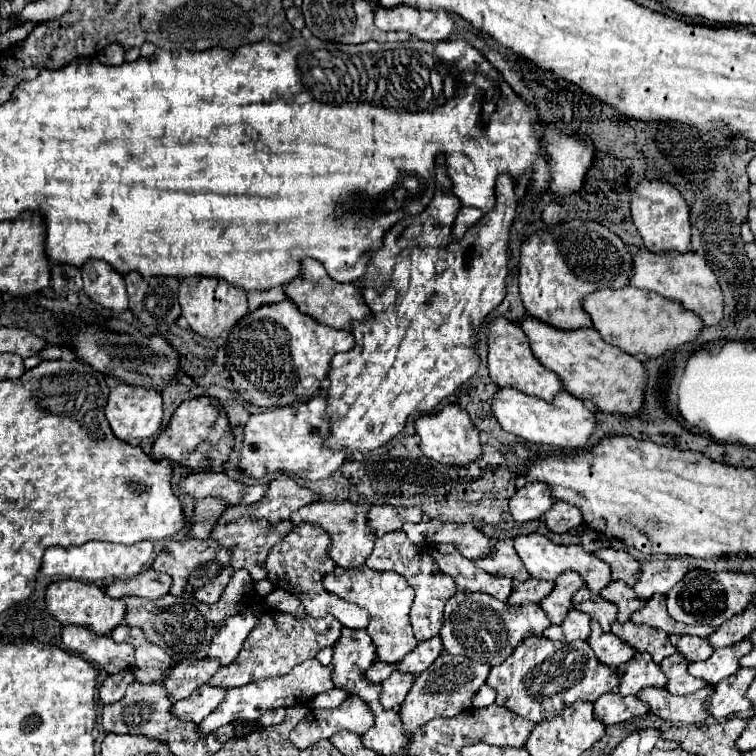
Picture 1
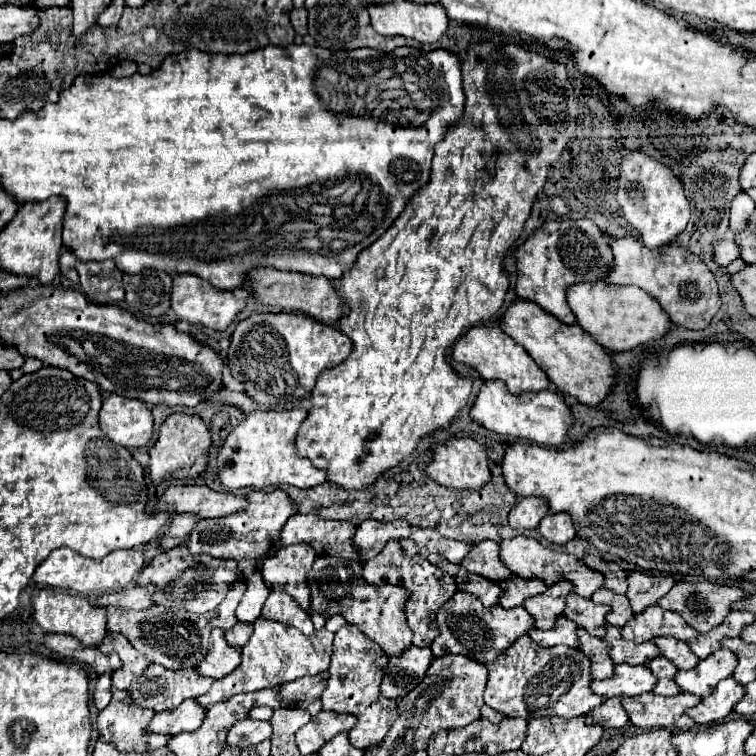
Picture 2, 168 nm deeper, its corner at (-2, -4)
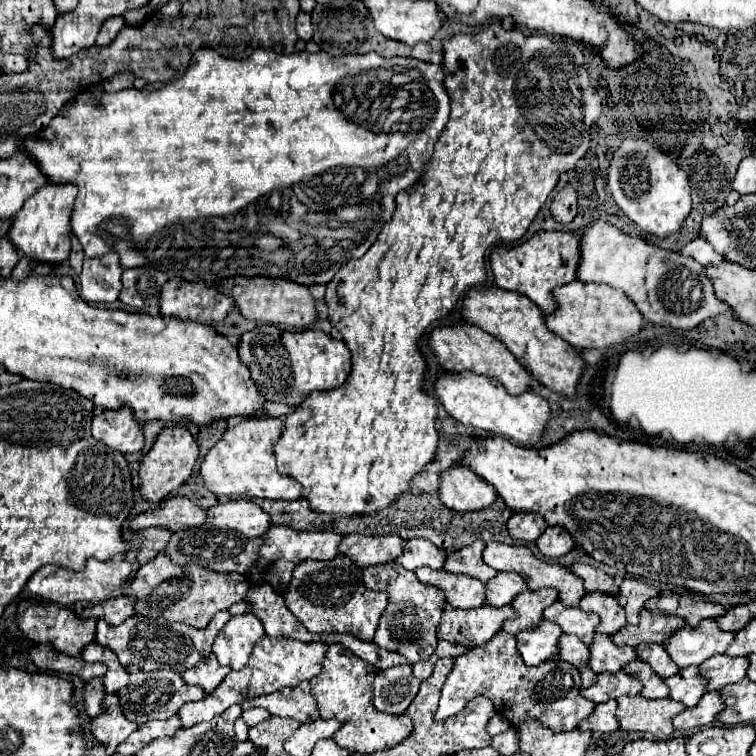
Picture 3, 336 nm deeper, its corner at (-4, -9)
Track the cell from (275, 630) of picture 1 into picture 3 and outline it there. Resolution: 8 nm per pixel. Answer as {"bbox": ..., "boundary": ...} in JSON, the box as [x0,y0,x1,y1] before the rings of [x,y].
{"bbox":[178,635,328,727],"boundary":[[[264,635],[254,645],[252,655],[242,669],[230,671],[228,677],[224,679],[224,683],[220,683],[220,687],[216,687],[214,693],[206,695],[200,701],[186,703],[184,707],[180,707],[178,715],[182,719],[182,727],[192,727],[196,723],[210,721],[212,717],[224,713],[224,709],[228,709],[230,705],[242,703],[246,699],[274,693],[284,687],[296,687],[302,681],[312,681],[322,669],[326,651],[328,651],[326,643],[304,643],[304,641],[296,641],[296,639],[272,639],[272,637]]]}

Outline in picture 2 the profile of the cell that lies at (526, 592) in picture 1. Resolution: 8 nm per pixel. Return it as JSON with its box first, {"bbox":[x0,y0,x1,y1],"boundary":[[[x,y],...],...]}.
{"bbox":[498,578,546,608],"boundary":[[[506,578],[506,582],[498,582],[502,586],[502,594],[498,598],[502,608],[514,608],[520,606],[526,598],[536,596],[546,590],[546,584],[536,578]]]}

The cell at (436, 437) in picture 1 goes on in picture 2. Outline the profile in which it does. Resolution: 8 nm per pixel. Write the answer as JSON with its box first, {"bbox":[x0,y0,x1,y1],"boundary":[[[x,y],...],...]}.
{"bbox":[426,438,490,490],"boundary":[[[470,438],[436,444],[434,460],[426,468],[426,476],[446,488],[480,490],[490,482],[486,450]]]}

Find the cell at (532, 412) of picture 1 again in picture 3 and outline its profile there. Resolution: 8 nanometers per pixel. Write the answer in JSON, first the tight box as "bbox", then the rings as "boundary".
{"bbox":[436,371,550,445],"boundary":[[[470,371],[466,373],[446,373],[442,379],[436,381],[436,393],[444,405],[444,409],[460,423],[484,429],[494,435],[502,435],[506,439],[512,439],[520,445],[538,445],[544,435],[550,421],[550,405],[544,397],[528,391],[522,395],[508,395],[504,385],[492,377],[474,375]]]}

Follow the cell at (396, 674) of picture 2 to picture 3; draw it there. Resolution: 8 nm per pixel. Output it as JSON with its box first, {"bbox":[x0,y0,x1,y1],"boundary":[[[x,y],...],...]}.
{"bbox":[374,663,420,715],"boundary":[[[412,663],[388,667],[374,679],[374,707],[384,713],[400,715],[420,689],[420,679],[412,673]]]}

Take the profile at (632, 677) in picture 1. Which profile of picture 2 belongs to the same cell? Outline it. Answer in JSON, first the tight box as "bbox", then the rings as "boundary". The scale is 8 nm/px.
{"bbox":[592,664,654,698],"boundary":[[[618,664],[614,668],[612,678],[606,680],[592,680],[594,694],[600,694],[604,698],[610,696],[638,696],[644,692],[650,692],[654,688],[654,674],[646,666],[630,666],[630,664]]]}

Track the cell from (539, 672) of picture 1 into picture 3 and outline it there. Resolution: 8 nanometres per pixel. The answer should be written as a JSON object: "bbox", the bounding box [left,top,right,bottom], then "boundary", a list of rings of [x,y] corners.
{"bbox":[436,631,596,733],"boundary":[[[500,631],[500,635],[492,637],[484,647],[476,647],[454,659],[454,669],[442,687],[436,719],[444,721],[452,715],[458,715],[472,697],[486,695],[494,703],[496,711],[502,713],[512,725],[536,719],[556,733],[572,731],[580,721],[590,717],[596,707],[590,699],[580,695],[580,687],[582,677],[572,663],[550,659],[536,667],[528,667],[520,659],[516,637]]]}

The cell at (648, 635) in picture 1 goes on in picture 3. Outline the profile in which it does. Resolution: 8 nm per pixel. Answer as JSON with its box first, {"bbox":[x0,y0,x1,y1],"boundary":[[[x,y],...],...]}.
{"bbox":[590,633,636,673],"boundary":[[[596,633],[596,639],[590,645],[590,667],[596,673],[604,673],[604,671],[616,673],[634,659],[636,659],[634,647],[614,645],[612,637],[604,633]]]}

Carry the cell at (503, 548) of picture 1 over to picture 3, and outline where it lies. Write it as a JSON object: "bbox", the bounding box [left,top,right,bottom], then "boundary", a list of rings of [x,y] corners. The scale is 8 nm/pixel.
{"bbox":[444,539,498,581],"boundary":[[[476,539],[476,543],[460,549],[460,551],[454,551],[446,557],[446,563],[444,563],[444,569],[450,571],[450,573],[462,573],[462,575],[470,575],[470,577],[476,577],[480,581],[490,581],[492,577],[498,575],[496,569],[488,567],[482,559],[482,551],[484,551],[486,543],[482,539]]]}

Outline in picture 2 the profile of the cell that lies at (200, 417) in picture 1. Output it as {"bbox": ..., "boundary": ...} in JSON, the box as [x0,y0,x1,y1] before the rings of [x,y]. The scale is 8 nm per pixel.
{"bbox":[148,414,212,486],"boundary":[[[172,414],[164,420],[160,428],[160,436],[156,444],[150,448],[150,466],[148,474],[154,486],[160,484],[160,480],[188,480],[188,478],[198,478],[206,464],[208,464],[208,448],[212,444],[210,430],[204,424],[200,416],[188,416],[188,414]]]}

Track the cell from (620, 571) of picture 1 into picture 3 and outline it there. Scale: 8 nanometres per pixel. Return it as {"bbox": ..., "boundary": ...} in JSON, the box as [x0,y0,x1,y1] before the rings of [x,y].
{"bbox":[570,563,620,595],"boundary":[[[574,563],[570,567],[570,571],[576,573],[580,579],[584,579],[586,591],[600,591],[600,593],[608,593],[608,595],[618,595],[618,591],[620,591],[616,581],[608,573],[598,569],[598,567]]]}

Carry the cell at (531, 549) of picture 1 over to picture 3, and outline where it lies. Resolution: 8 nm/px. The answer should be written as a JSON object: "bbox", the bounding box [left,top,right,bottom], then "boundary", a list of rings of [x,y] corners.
{"bbox":[484,541,586,607],"boundary":[[[490,541],[490,543],[486,543],[486,549],[484,549],[484,563],[488,563],[496,571],[514,571],[514,573],[522,575],[528,581],[528,589],[556,587],[560,591],[562,603],[568,607],[578,605],[582,601],[582,597],[586,595],[584,581],[580,581],[578,575],[574,575],[570,569],[562,567],[560,563],[546,563],[546,561],[538,559],[526,545],[506,545],[506,543]]]}

